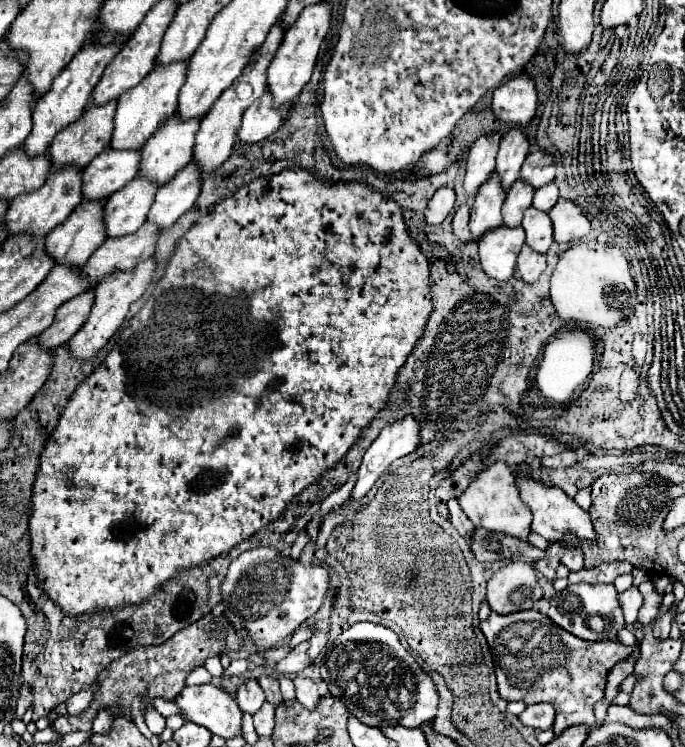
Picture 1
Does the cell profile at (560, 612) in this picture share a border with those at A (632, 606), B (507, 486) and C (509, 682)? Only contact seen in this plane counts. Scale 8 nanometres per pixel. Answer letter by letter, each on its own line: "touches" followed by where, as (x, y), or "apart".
A: touches (621, 608)
B: apart
C: touches (574, 634)

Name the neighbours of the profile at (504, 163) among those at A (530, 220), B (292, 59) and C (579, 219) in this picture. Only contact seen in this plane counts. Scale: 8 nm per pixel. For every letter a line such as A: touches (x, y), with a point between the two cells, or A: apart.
A: apart
B: apart
C: apart

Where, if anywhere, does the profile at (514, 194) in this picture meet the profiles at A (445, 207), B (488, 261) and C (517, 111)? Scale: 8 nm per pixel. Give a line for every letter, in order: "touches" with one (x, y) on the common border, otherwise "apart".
A: apart
B: touches (510, 225)
C: apart

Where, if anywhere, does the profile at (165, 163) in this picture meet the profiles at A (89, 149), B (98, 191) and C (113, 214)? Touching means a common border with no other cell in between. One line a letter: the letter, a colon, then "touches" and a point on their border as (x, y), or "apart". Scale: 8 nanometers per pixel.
A: apart
B: touches (140, 162)
C: touches (149, 178)

